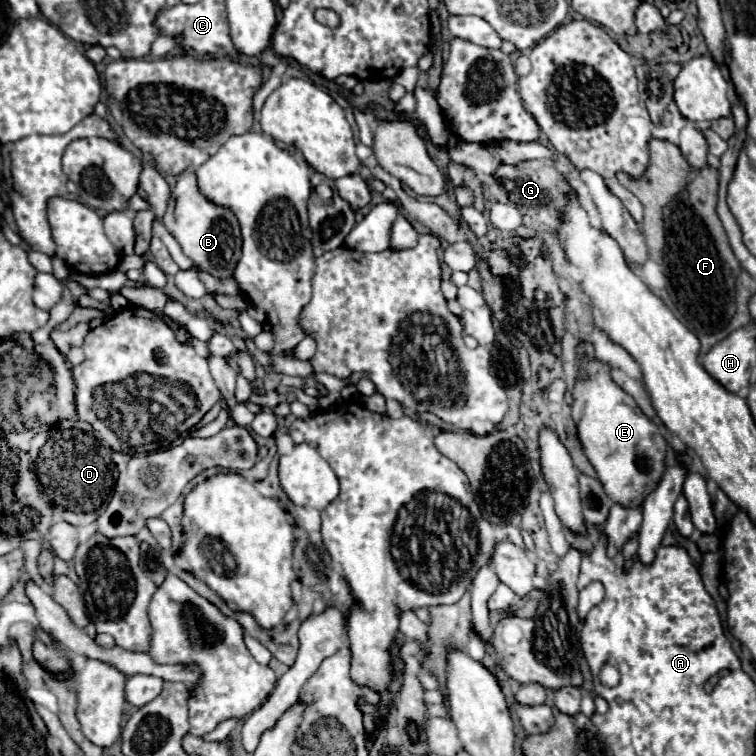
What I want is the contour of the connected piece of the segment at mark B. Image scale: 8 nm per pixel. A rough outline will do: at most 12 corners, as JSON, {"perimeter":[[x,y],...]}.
{"perimeter":[[192,171],[162,221],[202,271],[232,277],[242,247],[230,209],[206,201]]}

